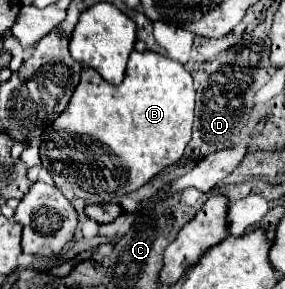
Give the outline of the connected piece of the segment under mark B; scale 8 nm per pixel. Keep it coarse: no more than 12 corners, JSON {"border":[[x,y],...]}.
{"border":[[159,52],[83,68],[41,134],[57,188],[139,190],[191,140],[195,86]]}

